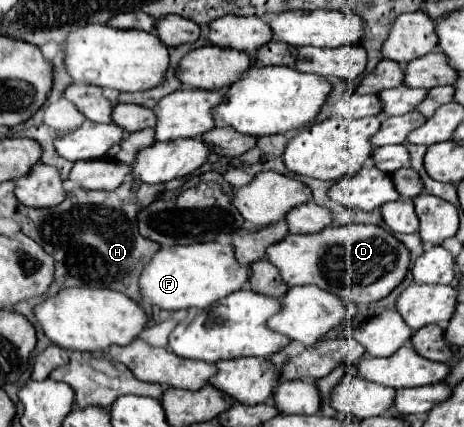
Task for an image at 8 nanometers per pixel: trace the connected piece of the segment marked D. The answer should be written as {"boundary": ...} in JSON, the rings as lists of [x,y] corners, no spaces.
{"boundary":[[[349,223],[327,227],[315,235],[287,235],[267,249],[267,261],[279,269],[289,287],[317,285],[345,301],[353,299],[361,305],[387,297],[405,279],[411,255],[391,231],[379,225]]]}

